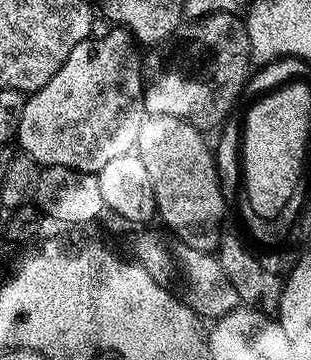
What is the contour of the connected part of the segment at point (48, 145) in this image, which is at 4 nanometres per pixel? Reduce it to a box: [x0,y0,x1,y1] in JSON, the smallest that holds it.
[18,26,145,174]

